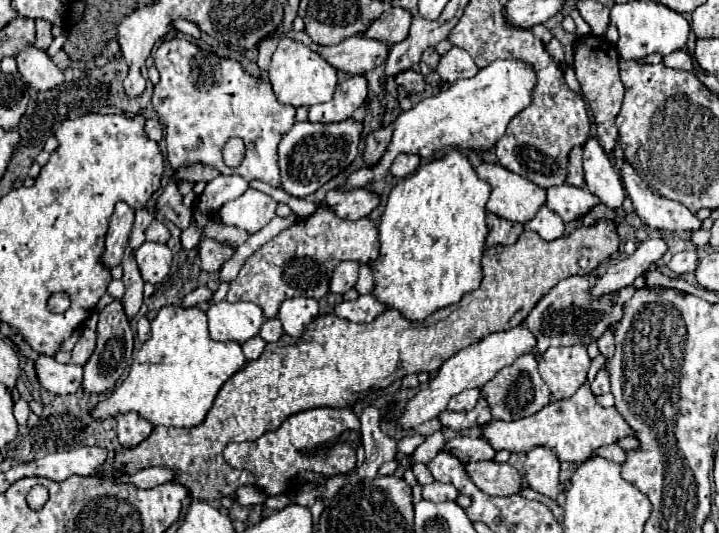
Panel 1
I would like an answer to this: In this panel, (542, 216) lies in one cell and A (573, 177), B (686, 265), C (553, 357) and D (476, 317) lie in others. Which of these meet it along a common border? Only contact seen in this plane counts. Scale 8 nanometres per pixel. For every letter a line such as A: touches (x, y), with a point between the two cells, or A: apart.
A: apart
B: apart
C: apart
D: touches (541, 237)

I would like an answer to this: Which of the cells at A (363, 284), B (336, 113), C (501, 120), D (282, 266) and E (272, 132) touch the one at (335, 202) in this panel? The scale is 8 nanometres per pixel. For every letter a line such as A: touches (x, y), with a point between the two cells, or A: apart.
A: apart
B: apart
C: touches (351, 188)
D: touches (340, 216)
E: apart

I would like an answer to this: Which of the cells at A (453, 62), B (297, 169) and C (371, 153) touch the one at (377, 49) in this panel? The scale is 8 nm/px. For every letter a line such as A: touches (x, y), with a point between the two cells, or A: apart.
A: apart
B: apart
C: apart

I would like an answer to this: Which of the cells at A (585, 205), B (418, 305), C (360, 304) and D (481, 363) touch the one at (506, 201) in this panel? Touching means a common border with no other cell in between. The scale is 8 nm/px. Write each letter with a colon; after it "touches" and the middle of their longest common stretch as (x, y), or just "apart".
A: touches (545, 196)
B: touches (490, 187)
C: apart
D: apart

